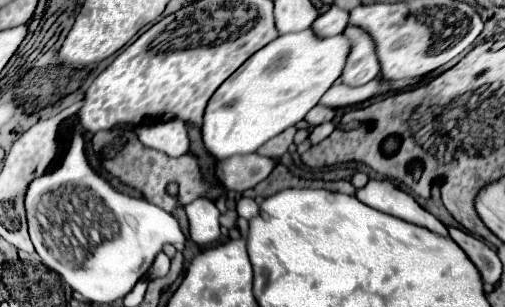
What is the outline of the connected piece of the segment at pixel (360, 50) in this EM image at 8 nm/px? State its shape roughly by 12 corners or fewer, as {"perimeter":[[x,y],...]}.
{"perimeter":[[347,27],[351,51],[341,75],[361,87],[379,75],[373,41],[365,31]]}

